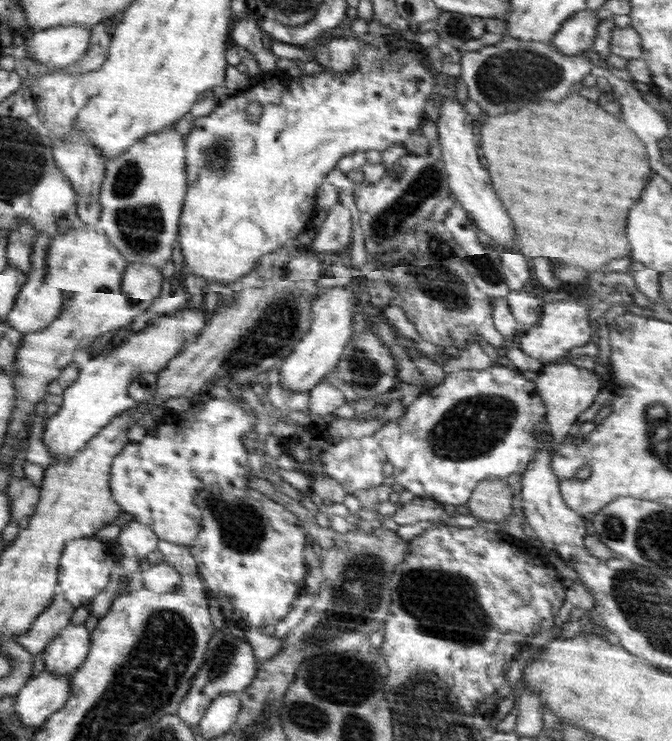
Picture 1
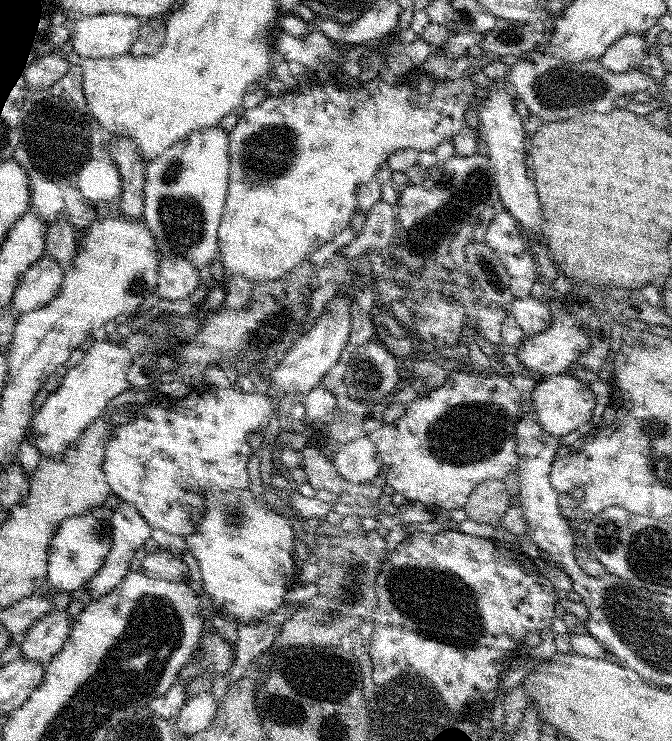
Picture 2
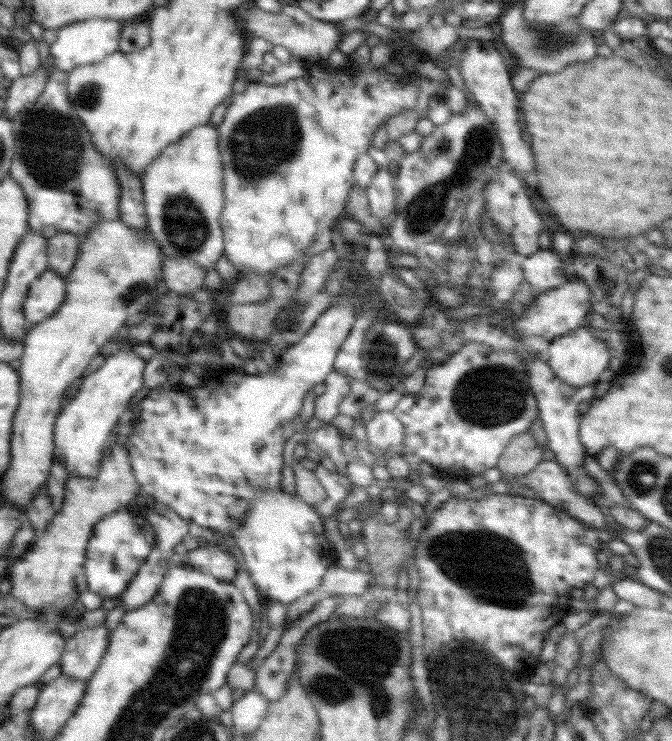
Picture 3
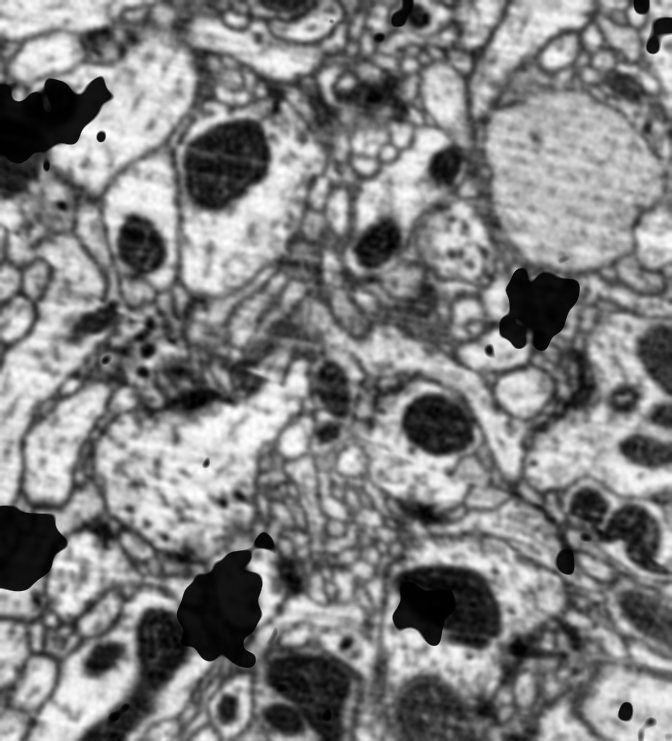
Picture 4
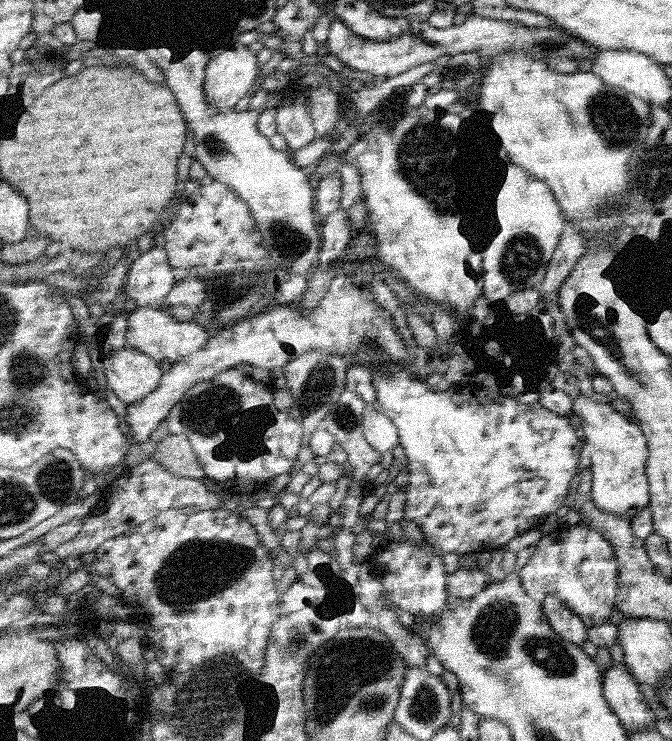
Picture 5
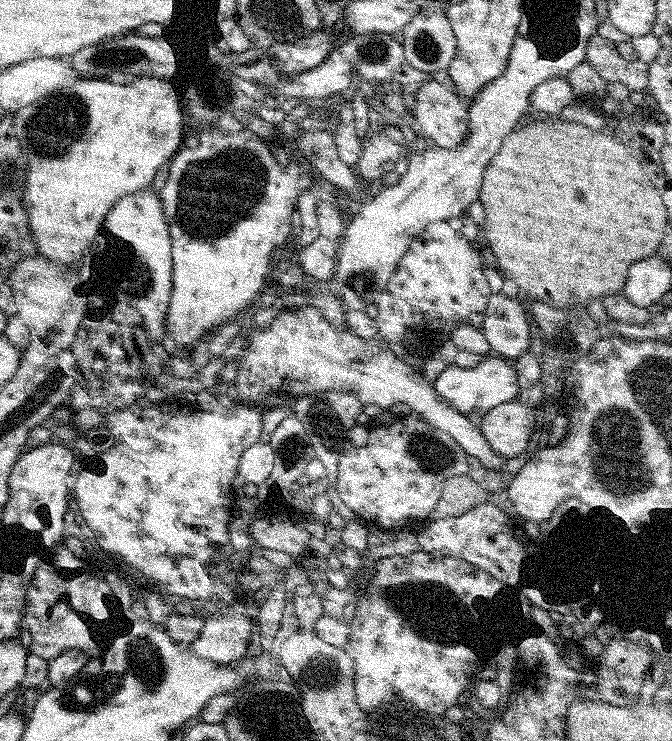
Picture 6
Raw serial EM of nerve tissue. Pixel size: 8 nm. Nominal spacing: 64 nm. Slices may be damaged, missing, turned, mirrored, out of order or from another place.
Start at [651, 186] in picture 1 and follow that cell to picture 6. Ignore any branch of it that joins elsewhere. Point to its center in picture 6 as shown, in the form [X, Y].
[649, 281]

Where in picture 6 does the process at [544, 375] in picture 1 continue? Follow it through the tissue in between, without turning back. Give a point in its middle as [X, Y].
[508, 428]

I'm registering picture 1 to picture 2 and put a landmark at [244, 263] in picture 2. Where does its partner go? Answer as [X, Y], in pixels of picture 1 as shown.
[203, 272]

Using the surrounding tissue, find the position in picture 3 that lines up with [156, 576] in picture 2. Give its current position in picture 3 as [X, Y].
[197, 570]

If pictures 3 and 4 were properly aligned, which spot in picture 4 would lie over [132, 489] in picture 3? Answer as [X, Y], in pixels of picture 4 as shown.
[99, 511]

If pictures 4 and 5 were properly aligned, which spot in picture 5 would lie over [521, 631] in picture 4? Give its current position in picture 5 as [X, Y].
[136, 599]

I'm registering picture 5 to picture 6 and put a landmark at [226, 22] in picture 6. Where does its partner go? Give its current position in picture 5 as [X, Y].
[455, 2]

